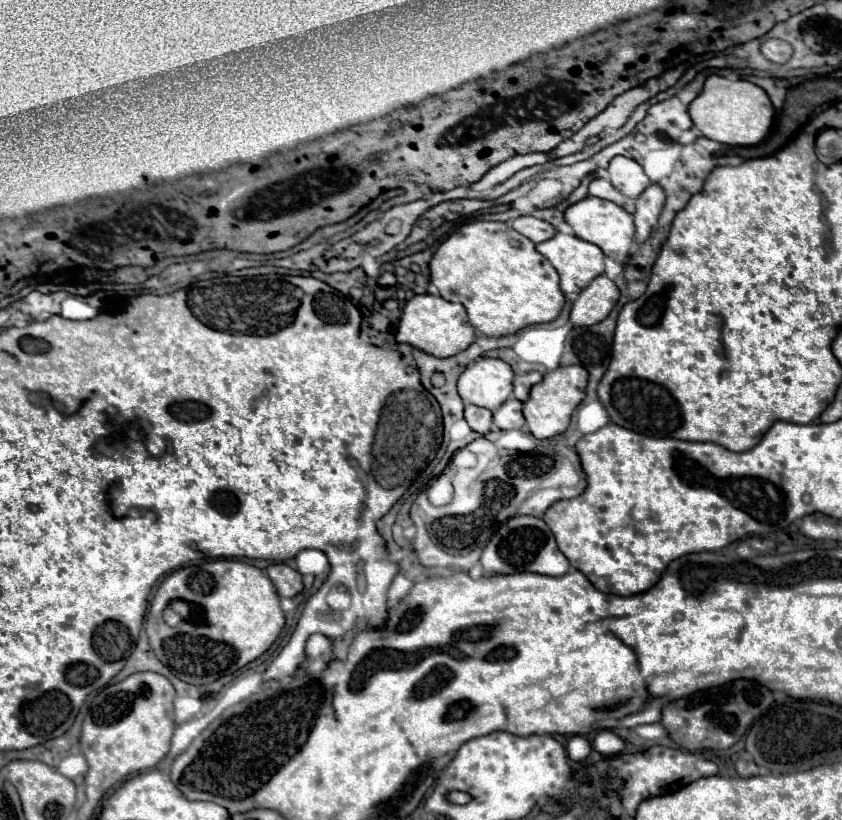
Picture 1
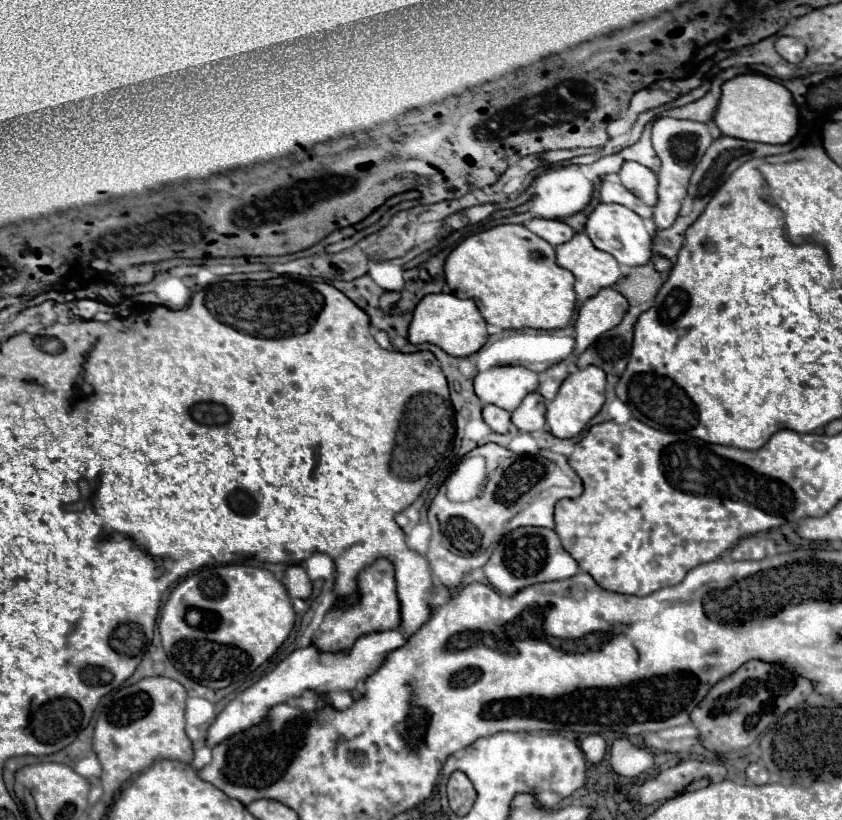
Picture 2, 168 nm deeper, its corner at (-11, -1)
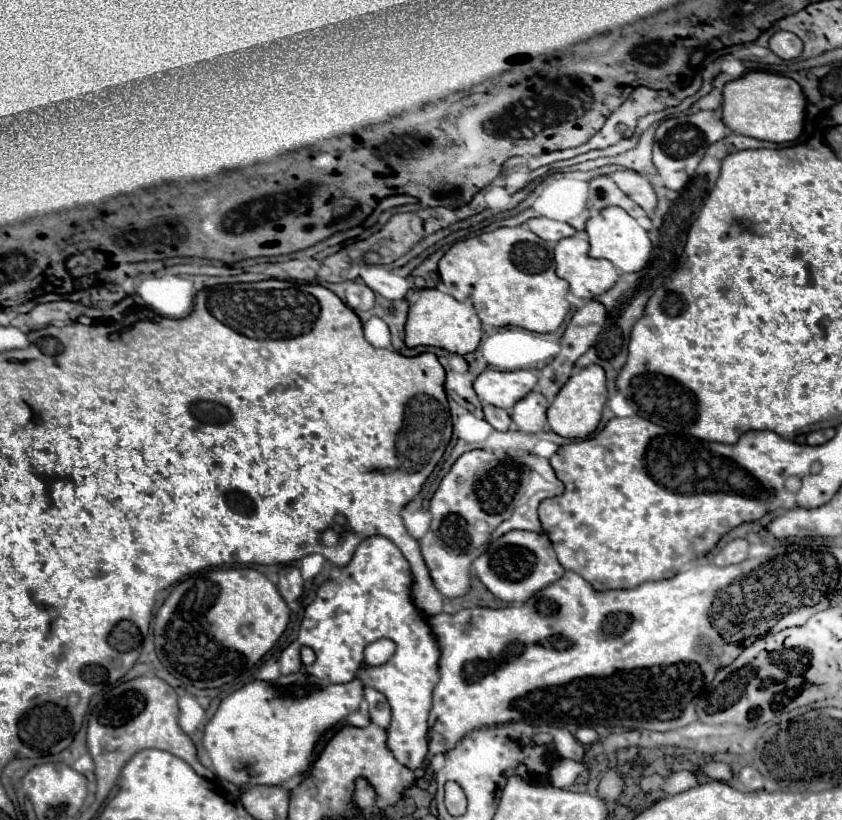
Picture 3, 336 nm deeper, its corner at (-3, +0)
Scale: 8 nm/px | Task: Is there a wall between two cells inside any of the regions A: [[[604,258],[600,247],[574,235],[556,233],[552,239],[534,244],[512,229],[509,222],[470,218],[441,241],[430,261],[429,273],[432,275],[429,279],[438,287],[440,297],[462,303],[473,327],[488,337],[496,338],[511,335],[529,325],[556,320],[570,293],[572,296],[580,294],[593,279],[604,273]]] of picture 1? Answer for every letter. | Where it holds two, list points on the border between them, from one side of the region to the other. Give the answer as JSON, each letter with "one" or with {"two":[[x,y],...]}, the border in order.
{"A":{"two":[[535,244],[535,248],[557,272],[560,290],[566,298]]}}

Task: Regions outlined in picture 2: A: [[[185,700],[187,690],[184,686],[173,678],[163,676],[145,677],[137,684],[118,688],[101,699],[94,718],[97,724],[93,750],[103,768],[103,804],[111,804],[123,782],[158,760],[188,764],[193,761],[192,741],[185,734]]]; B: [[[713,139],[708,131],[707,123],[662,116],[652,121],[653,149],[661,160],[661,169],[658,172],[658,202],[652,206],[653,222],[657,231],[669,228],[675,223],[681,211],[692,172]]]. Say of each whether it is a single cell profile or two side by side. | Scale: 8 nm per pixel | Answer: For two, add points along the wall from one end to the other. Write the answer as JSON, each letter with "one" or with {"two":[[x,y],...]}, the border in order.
{"A":"one","B":"one"}

